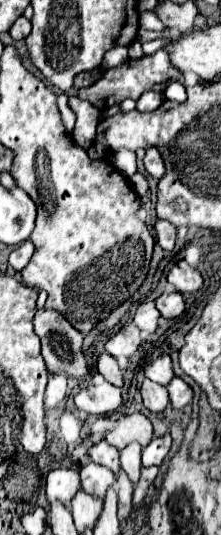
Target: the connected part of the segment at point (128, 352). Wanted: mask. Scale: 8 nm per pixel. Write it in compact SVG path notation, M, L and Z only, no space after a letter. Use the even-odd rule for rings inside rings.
M128 323L106 341L106 351L118 361L126 361L140 349L140 345L142 345L140 329L134 323Z

